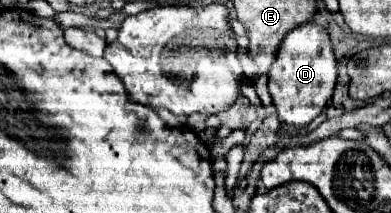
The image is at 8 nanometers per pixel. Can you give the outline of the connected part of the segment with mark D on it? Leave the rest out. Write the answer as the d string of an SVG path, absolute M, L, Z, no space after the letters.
M310 21L292 29L284 37L268 73L268 89L272 95L272 103L278 109L280 123L294 129L308 127L310 121L318 117L332 99L338 75L336 67L338 61L330 45L328 31L324 27Z

